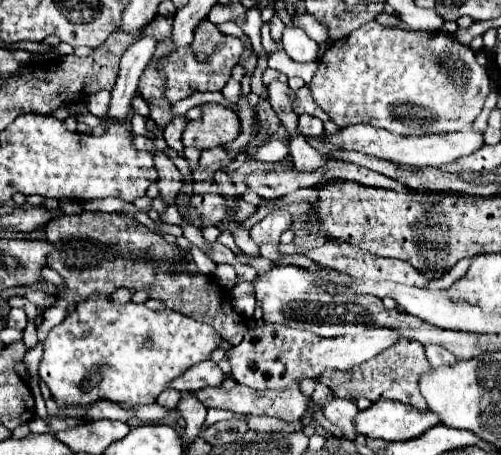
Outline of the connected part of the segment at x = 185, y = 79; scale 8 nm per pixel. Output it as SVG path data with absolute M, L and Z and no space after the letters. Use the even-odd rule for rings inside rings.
M227 36L223 48L219 48L207 62L199 62L189 46L183 50L175 50L171 54L171 58L167 58L167 98L175 104L177 100L191 96L193 92L219 92L219 90L223 90L223 86L231 78L233 66L241 60L241 54L243 54L243 44L239 38L233 38L233 36Z

